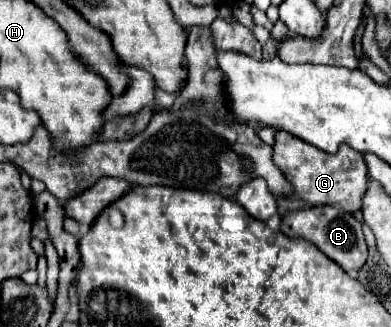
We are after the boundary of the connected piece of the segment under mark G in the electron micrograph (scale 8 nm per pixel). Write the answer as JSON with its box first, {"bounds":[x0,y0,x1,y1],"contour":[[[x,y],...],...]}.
{"bounds":[274,132,368,214],"contour":[[[276,132],[274,164],[294,186],[294,192],[302,200],[310,202],[312,206],[340,204],[340,208],[350,214],[362,208],[362,196],[368,190],[368,166],[364,162],[362,152],[356,152],[354,148],[348,148],[348,146],[340,146],[336,154],[328,154],[328,152],[320,152],[320,148],[288,132]]]}

